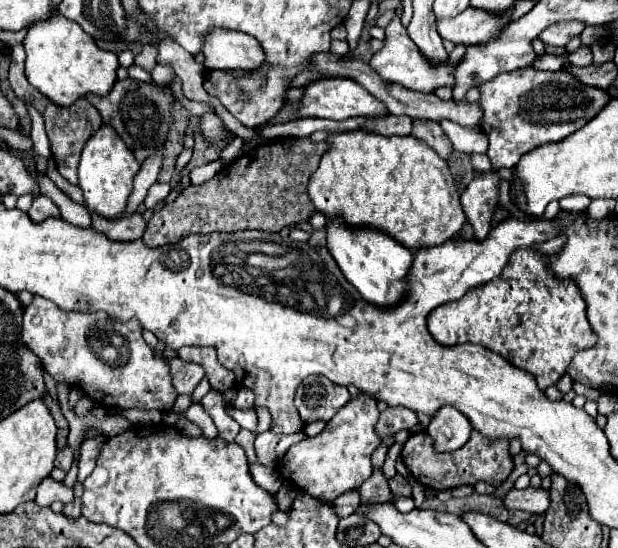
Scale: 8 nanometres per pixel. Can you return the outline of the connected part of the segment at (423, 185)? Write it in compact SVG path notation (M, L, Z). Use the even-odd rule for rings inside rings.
M352 130L352 132L344 132L344 134L328 134L326 144L328 144L328 150L322 154L320 166L318 166L318 170L310 176L310 182L308 182L310 200L312 200L312 204L316 206L316 210L320 210L322 214L326 214L326 218L342 216L350 226L372 226L372 228L378 228L378 230L390 234L390 236L392 236L394 240L398 240L400 244L404 244L406 248L438 246L438 244L450 240L454 234L458 234L460 228L464 226L466 214L462 212L460 196L458 196L458 192L456 192L456 184L454 184L454 180L452 180L452 174L450 174L450 170L448 170L448 164L446 164L430 146L426 146L426 142L422 142L422 140L418 140L418 138L412 138L412 134L410 134L410 136L380 136L380 134L366 132L366 130Z

